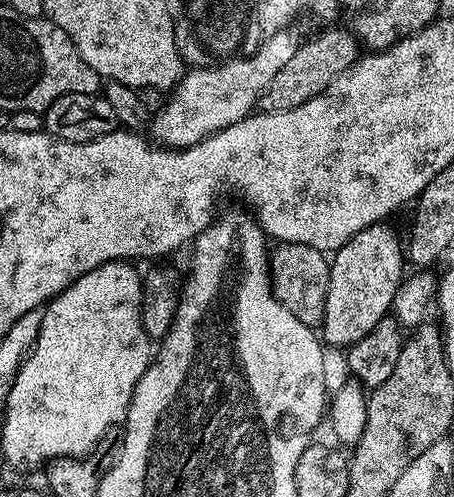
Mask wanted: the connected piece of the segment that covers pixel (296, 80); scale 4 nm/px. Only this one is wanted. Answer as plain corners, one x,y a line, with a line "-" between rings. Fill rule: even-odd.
348,28
345,29
329,29
311,41
306,40
299,51
295,51
294,57
275,74
275,79
267,83
259,102
260,108
266,113
291,111
307,103
307,99
315,99
315,95
327,91
330,83
343,71
347,71
347,67
354,65
359,56
356,36

